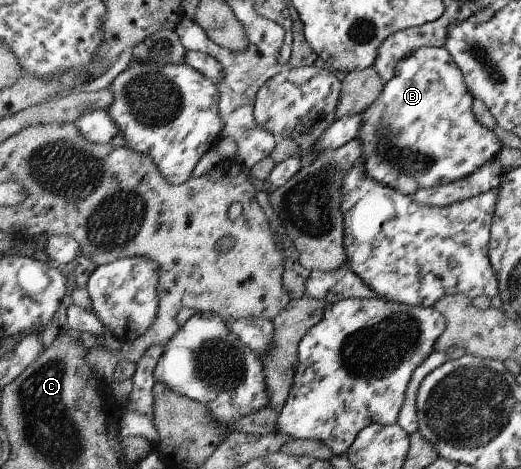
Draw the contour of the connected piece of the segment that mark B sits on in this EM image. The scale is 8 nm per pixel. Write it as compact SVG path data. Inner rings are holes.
M422 47L415 49L409 56L405 57L399 65L397 65L397 75L391 81L387 81L383 85L383 91L381 95L362 113L362 128L358 133L358 137L362 141L362 159L367 175L370 178L375 178L375 181L382 182L387 187L399 190L401 193L407 196L414 195L418 189L439 187L443 184L449 185L450 183L465 179L472 173L478 171L479 168L483 168L488 161L496 159L498 151L502 148L502 143L499 138L495 136L493 129L487 129L483 127L474 116L472 105L474 100L474 94L472 94L466 87L465 75L462 70L459 69L454 57L445 48L439 47Z

